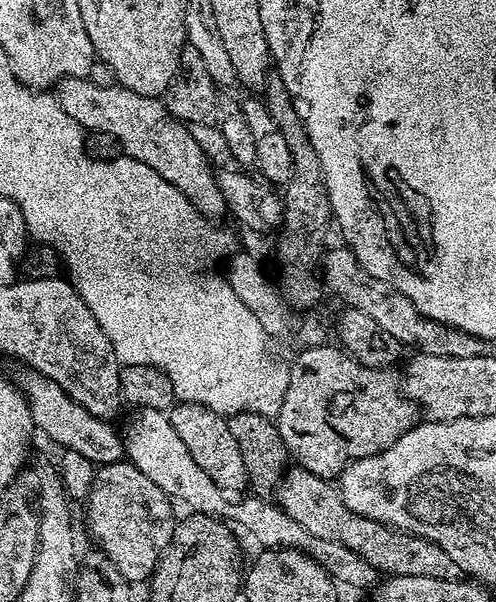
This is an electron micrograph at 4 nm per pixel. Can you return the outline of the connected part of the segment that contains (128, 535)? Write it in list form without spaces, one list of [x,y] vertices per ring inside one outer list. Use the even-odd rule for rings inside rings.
[[[120,461],[102,464],[96,470],[85,506],[87,531],[95,538],[94,546],[117,565],[117,573],[121,573],[128,583],[146,584],[173,537],[177,514],[171,508],[171,496],[153,485],[153,481],[149,481],[149,477],[130,461]]]

